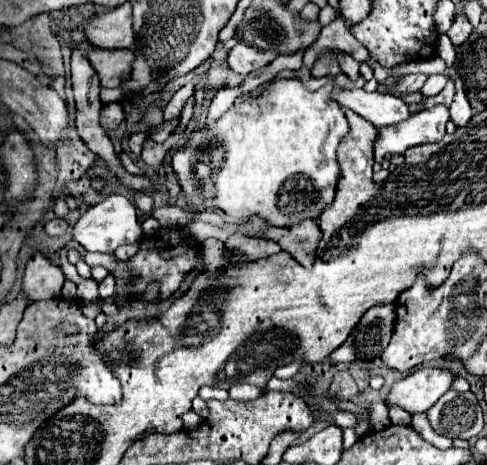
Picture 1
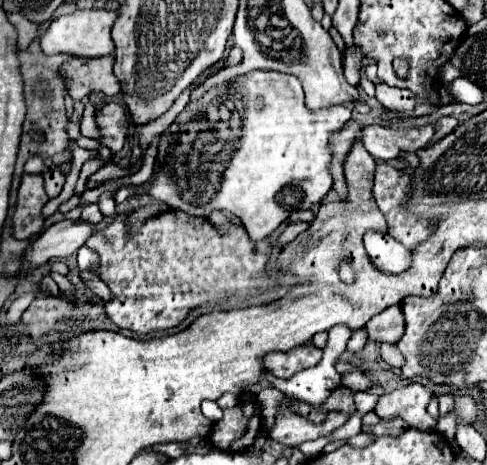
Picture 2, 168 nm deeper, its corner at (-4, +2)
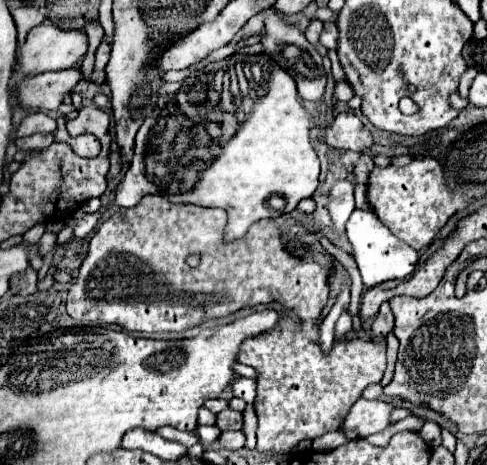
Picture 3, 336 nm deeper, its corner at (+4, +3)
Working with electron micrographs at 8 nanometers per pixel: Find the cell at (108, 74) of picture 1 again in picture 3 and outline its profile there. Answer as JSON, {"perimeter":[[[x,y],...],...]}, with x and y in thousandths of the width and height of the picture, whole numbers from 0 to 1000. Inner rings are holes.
{"perimeter":[[[144,144],[131,153],[99,153],[66,166],[49,166],[33,178],[37,209],[45,226],[115,239],[131,209],[148,200],[148,191],[168,170],[164,144]]]}

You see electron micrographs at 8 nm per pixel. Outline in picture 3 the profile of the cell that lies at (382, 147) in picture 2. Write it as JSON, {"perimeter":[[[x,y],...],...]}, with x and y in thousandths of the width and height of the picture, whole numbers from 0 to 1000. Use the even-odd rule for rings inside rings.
{"perimeter":[[[723,239],[690,247],[678,277],[669,277],[669,286],[665,286],[665,303],[682,316],[719,320],[719,325],[735,325],[735,329],[743,329],[747,320],[768,312],[764,286],[756,282],[756,273],[747,265],[739,265],[739,256]]]}

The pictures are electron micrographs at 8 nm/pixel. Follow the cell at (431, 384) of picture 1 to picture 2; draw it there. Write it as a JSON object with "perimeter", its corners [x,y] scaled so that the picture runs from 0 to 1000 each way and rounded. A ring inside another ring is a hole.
{"perimeter":[[[838,826],[801,847],[784,847],[768,873],[768,886],[772,895],[780,895],[780,903],[825,899],[846,920],[895,929],[895,899],[875,886],[883,856],[883,839],[867,826]]]}

